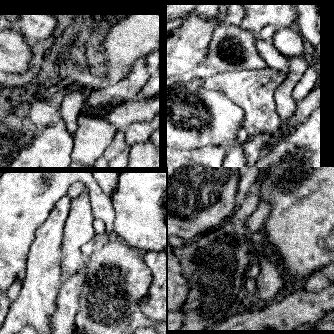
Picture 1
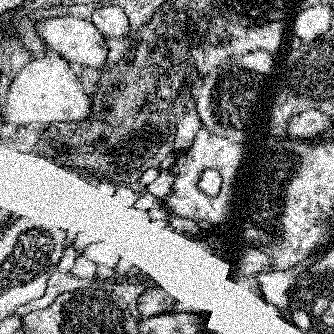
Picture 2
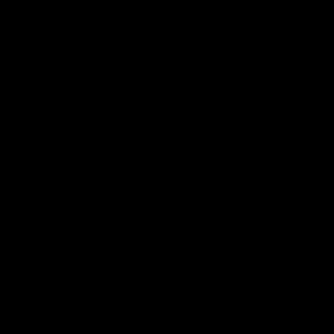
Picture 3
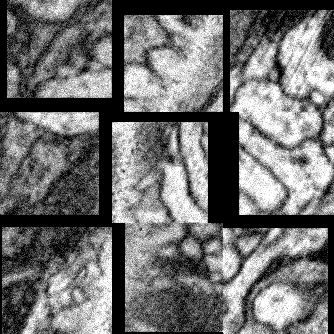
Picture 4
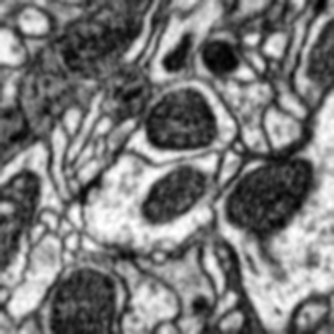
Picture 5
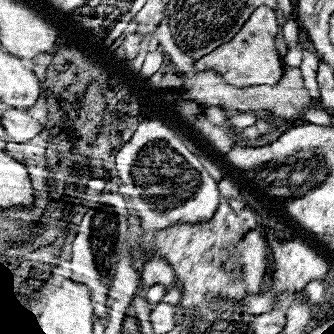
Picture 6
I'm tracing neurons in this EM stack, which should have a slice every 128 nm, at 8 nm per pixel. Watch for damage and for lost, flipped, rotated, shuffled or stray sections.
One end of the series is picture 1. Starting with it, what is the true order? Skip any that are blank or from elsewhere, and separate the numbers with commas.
1, 5, 6, 2, 4

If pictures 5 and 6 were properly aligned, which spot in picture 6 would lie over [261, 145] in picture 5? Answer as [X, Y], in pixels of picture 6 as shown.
[238, 216]

